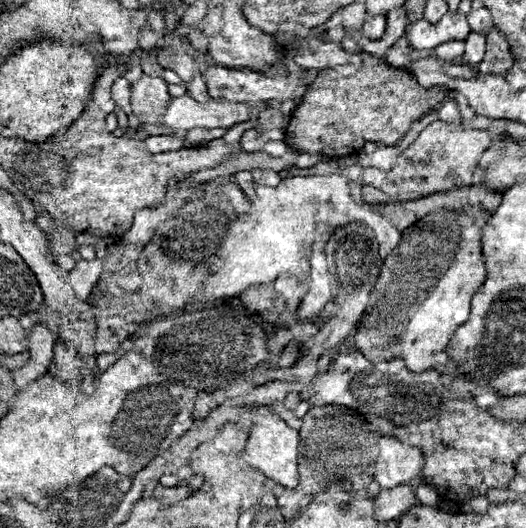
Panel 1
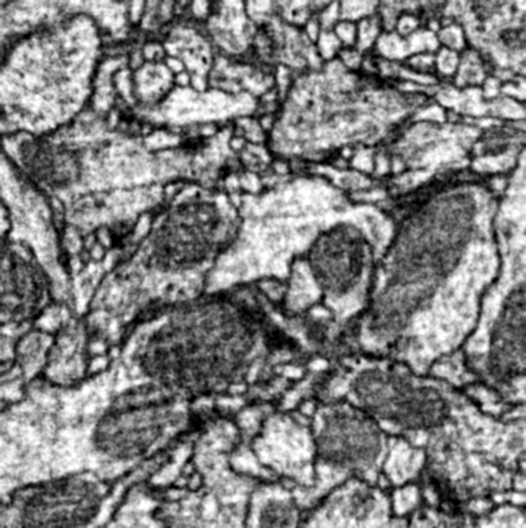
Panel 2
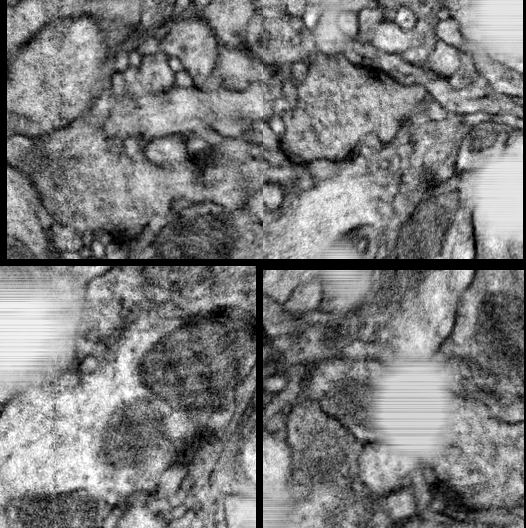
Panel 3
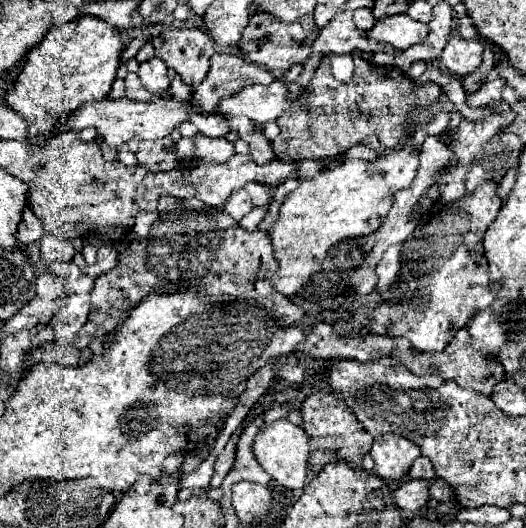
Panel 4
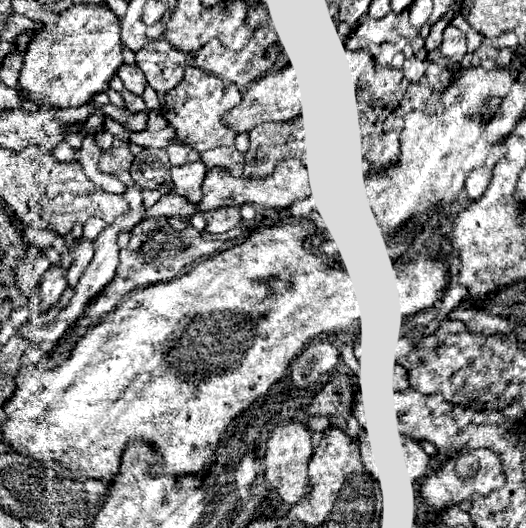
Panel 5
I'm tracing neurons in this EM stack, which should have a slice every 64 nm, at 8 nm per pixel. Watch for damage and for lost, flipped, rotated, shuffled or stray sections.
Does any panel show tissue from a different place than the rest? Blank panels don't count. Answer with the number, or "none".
none

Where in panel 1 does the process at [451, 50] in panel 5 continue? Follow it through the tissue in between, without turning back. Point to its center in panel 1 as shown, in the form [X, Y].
[475, 42]

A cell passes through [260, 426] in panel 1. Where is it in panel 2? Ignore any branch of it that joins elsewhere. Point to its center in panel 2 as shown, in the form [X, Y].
[288, 449]

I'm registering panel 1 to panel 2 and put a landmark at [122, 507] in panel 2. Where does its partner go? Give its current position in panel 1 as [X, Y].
[140, 505]

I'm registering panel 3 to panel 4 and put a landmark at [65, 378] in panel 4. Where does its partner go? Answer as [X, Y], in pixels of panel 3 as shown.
[59, 380]

